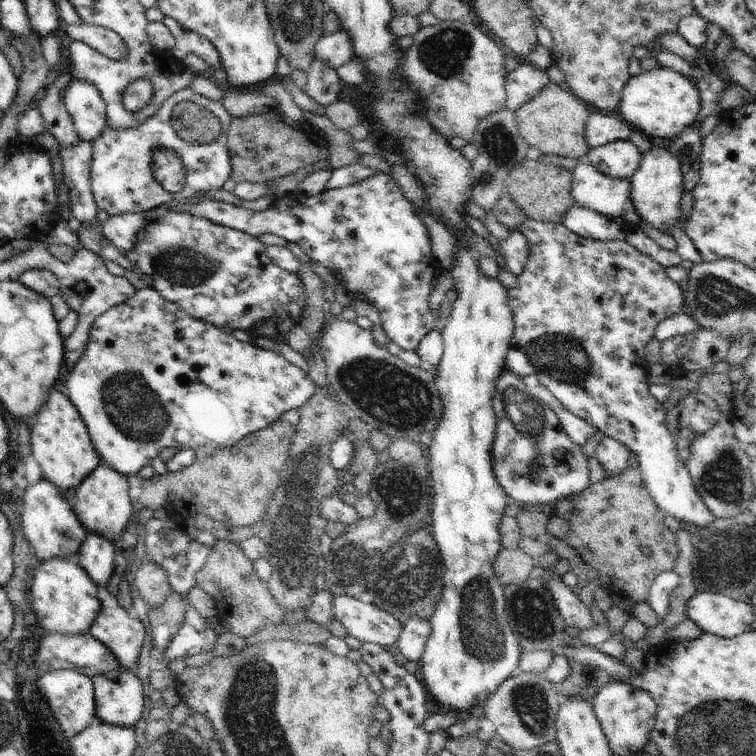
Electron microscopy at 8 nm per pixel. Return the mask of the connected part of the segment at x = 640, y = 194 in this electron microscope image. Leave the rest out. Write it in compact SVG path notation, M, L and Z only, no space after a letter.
M652 146L650 151L646 151L643 154L639 168L629 180L631 183L631 200L641 217L641 222L648 223L659 231L670 235L671 233L668 230L674 225L683 225L684 222L680 215L680 199L682 194L685 193L682 183L682 170L677 158L669 150L660 148L660 146Z

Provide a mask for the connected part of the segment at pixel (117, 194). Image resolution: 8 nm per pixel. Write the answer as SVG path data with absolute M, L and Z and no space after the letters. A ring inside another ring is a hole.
M190 87L176 92L168 98L151 118L142 122L138 127L115 129L107 122L100 136L93 142L93 158L91 161L91 192L97 208L113 215L125 213L144 213L158 209L161 205L172 202L191 200L196 194L206 194L210 191L222 189L226 181L231 178L231 159L227 146L227 131L231 126L232 116L221 106L221 102L214 102L192 91ZM156 149L171 149L179 155L186 166L185 188L178 193L168 193L154 179L152 173L152 156Z

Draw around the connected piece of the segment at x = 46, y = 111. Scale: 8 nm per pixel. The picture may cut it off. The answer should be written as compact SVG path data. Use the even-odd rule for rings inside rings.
M55 74L50 80L54 82L50 83L48 93L36 106L43 117L43 124L48 126L47 130L64 149L81 142L81 139L75 134L70 114L65 110L63 104L63 89L69 85L71 80L70 74Z

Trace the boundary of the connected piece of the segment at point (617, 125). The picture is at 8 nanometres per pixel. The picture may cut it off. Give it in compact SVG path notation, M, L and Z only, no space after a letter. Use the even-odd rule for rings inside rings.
M592 110L585 128L586 141L591 148L627 140L633 130L618 114L596 110Z

